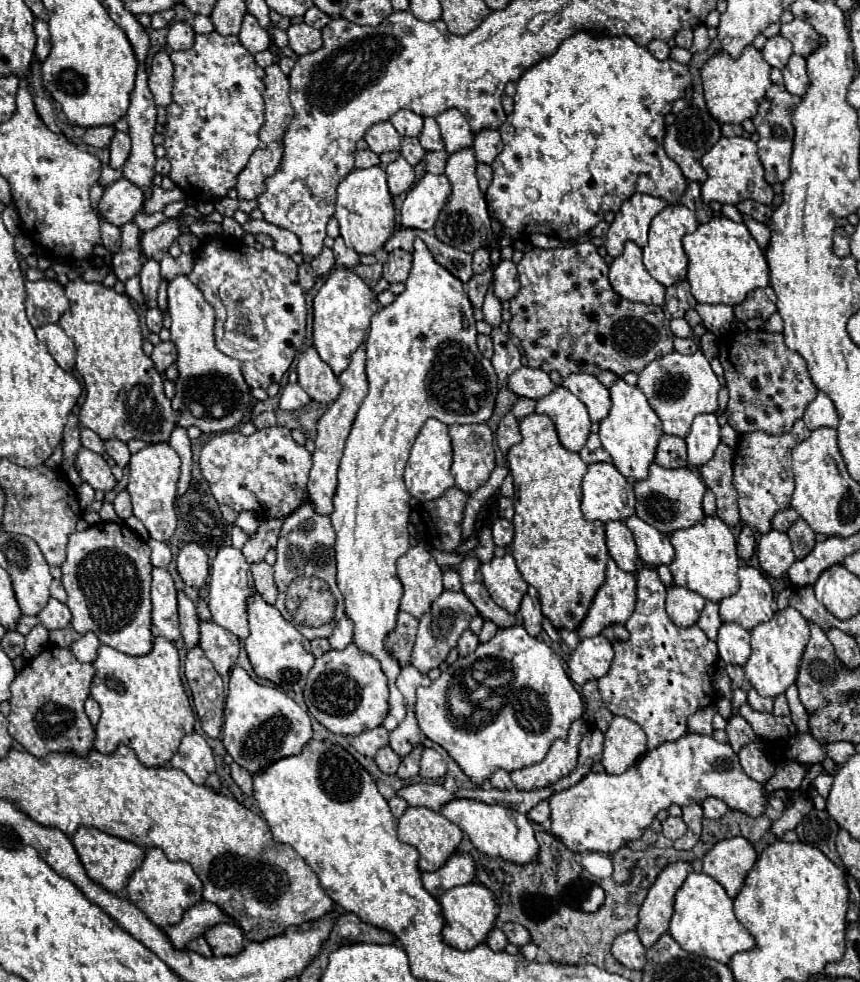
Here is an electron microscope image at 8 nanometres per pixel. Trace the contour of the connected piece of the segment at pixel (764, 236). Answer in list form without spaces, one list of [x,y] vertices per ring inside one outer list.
[[[743,215],[743,223],[745,223],[747,229],[751,231],[751,235],[753,235],[755,241],[759,243],[759,247],[761,247],[761,249],[767,249],[769,239],[771,239],[771,231],[769,231],[769,227],[767,227],[765,223],[759,223],[759,221],[747,217],[747,215]]]

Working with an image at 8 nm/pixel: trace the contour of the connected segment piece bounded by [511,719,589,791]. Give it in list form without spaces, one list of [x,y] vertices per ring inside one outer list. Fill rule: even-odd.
[[[575,721],[569,729],[567,739],[557,739],[547,757],[541,763],[517,769],[511,773],[511,779],[519,791],[537,791],[557,783],[559,779],[567,777],[577,765],[577,751],[583,735],[587,733],[585,721]]]

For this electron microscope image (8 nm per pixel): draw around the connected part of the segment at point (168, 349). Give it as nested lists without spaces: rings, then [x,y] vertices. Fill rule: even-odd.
[[[171,341],[159,343],[159,345],[155,345],[155,349],[153,349],[153,353],[151,353],[151,359],[153,359],[153,363],[155,363],[155,369],[157,369],[159,373],[163,373],[171,363],[175,363],[175,359],[177,359],[177,349],[175,349],[175,345],[173,345]]]

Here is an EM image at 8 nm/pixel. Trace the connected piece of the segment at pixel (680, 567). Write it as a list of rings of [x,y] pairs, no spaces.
[[[705,517],[699,525],[675,531],[671,535],[671,545],[675,547],[675,561],[669,565],[669,569],[675,585],[687,587],[703,595],[703,599],[709,599],[715,603],[737,593],[739,557],[735,549],[735,537],[719,517]]]

